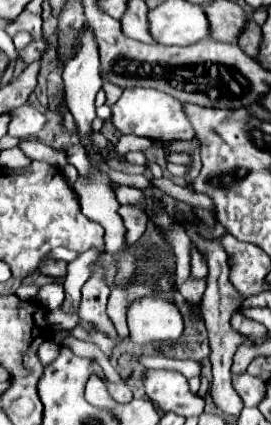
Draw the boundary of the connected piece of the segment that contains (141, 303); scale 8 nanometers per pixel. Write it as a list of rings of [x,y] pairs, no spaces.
[[[141,297],[127,313],[131,341],[145,345],[153,341],[177,339],[183,331],[183,317],[177,307],[163,297]]]

